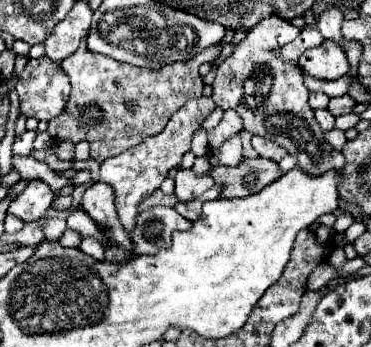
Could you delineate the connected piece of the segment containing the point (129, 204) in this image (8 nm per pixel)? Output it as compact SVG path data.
M199 97L199 99L189 99L185 107L181 107L165 125L165 129L157 135L151 135L143 139L137 147L131 147L123 151L117 157L105 159L99 167L99 177L103 183L111 185L115 191L115 209L119 215L119 223L123 229L131 235L135 229L135 215L139 213L139 205L143 199L147 199L167 177L167 173L181 163L181 157L189 151L189 141L191 135L199 129L201 121L213 111L215 101L211 97Z

